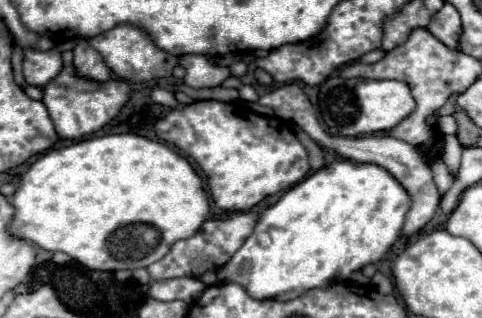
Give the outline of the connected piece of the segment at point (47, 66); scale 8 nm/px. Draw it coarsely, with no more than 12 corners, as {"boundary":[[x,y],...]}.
{"boundary":[[82,37],[48,51],[24,49],[24,79],[44,87],[64,67],[62,52]]}

